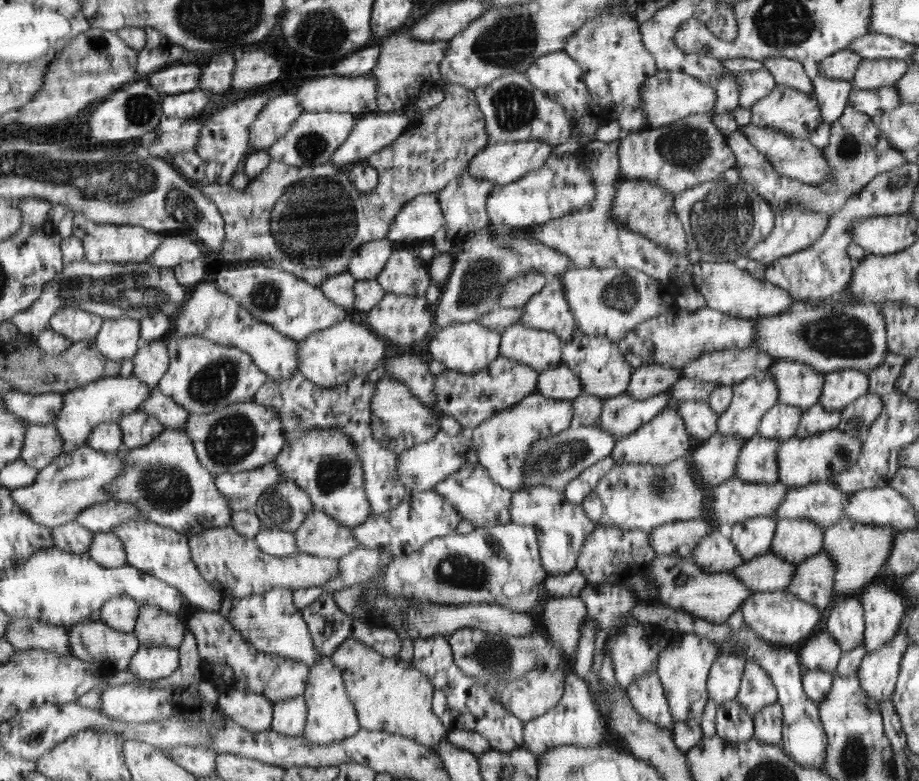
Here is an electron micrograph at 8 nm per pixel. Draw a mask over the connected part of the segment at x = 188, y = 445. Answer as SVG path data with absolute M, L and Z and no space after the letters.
M103 422L92 429L86 444L97 451L116 454L124 462L124 468L126 468L124 473L108 485L112 501L135 503L140 510L144 510L144 514L148 514L149 521L174 531L180 531L189 538L208 528L231 525L231 519L234 517L231 503L215 485L215 476L199 461L197 445L184 430L166 427L164 432L156 437L156 440L135 449L128 449L124 448L123 431L119 423Z

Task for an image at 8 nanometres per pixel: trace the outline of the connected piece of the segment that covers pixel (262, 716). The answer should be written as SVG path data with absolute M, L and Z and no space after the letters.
M225 690L217 700L225 715L248 731L260 733L271 729L273 722L273 703L264 695Z

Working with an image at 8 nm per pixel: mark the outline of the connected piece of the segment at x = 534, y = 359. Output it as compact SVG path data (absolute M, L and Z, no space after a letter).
M518 323L502 332L499 354L534 367L540 374L563 364L563 341L552 331Z

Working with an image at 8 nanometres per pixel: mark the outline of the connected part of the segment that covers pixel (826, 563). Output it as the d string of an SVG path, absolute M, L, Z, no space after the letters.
M822 550L796 567L796 571L792 575L792 584L788 585L785 591L788 594L794 594L794 596L812 604L812 606L816 606L820 612L824 613L824 610L830 606L830 602L834 600L835 596L834 573L836 573L834 572L834 560Z

